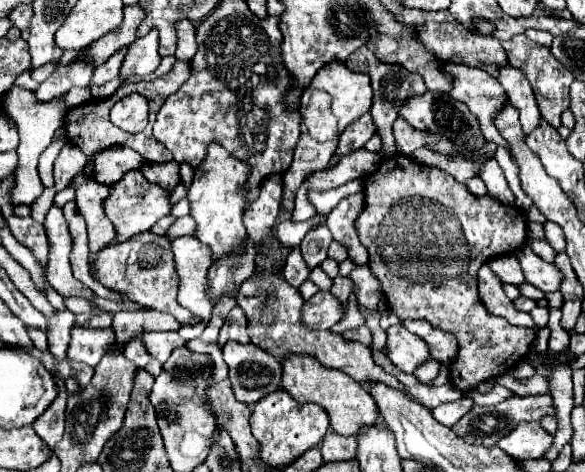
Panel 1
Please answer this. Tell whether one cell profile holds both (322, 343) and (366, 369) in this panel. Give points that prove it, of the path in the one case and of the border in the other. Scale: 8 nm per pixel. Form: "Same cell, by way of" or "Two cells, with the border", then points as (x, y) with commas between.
Same cell, by way of (328, 350)

